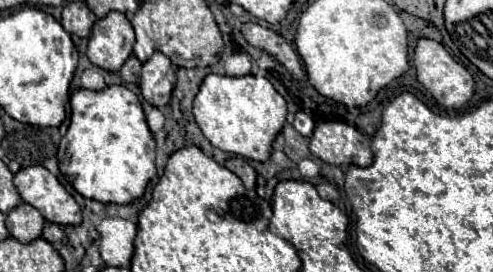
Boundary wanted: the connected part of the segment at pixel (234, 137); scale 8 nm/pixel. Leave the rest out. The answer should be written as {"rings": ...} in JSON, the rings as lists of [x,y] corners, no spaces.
{"rings":[[[208,74],[194,98],[192,110],[202,134],[220,150],[250,160],[266,162],[274,138],[286,120],[286,100],[274,90],[264,76],[220,76]]]}

